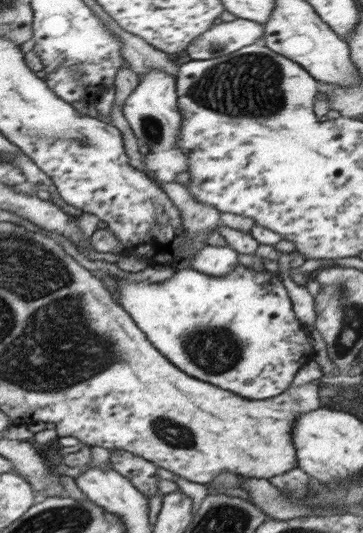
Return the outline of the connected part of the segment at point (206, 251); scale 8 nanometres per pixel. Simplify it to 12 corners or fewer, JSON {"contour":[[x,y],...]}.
{"contour":[[204,246],[190,267],[222,277],[238,265],[230,246]]}

